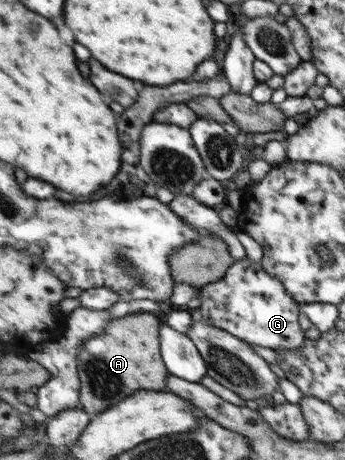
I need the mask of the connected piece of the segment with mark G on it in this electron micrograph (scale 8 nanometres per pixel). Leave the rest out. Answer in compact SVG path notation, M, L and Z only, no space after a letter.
M247 256L231 265L224 279L201 288L201 305L191 313L194 322L215 325L247 343L272 350L296 349L307 341L298 323L301 307L278 277L268 273L261 262L254 262Z

